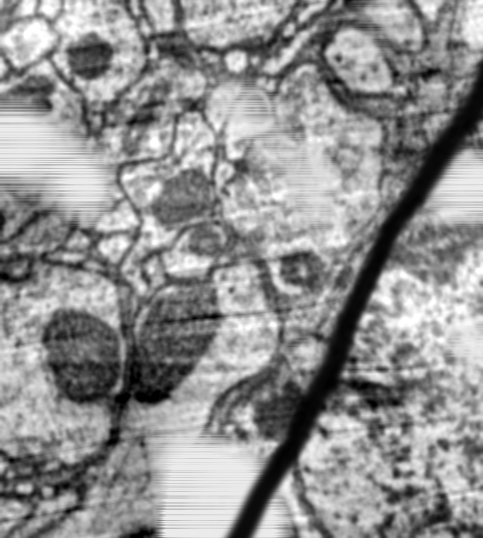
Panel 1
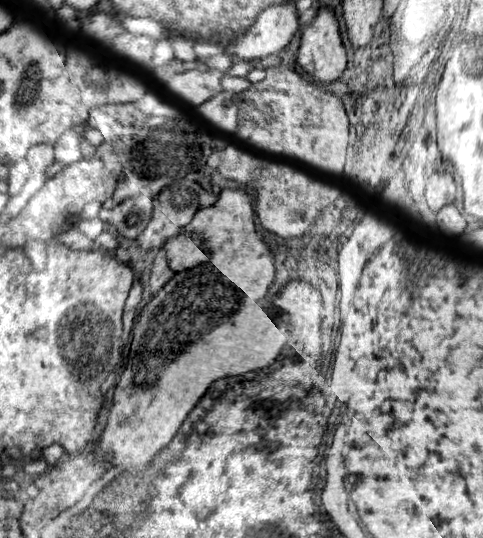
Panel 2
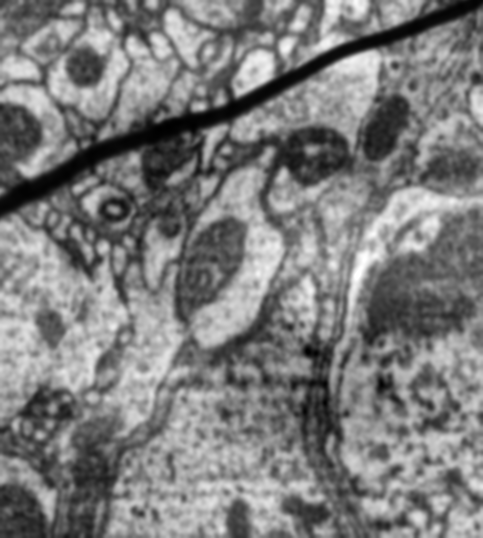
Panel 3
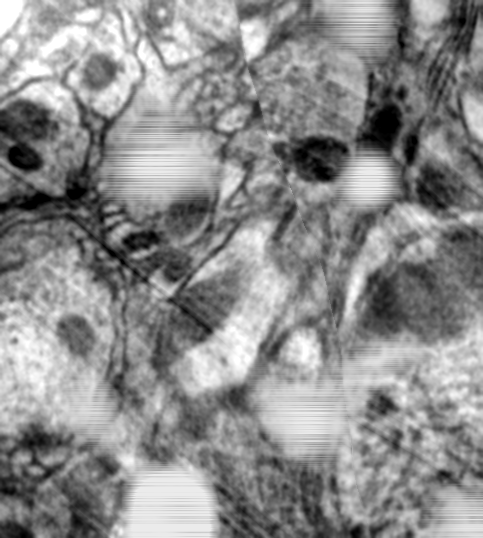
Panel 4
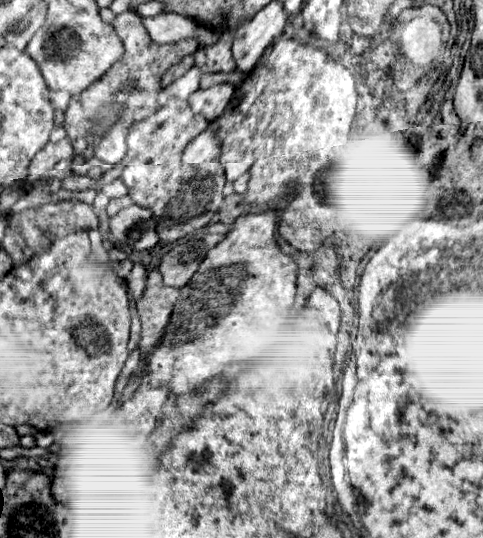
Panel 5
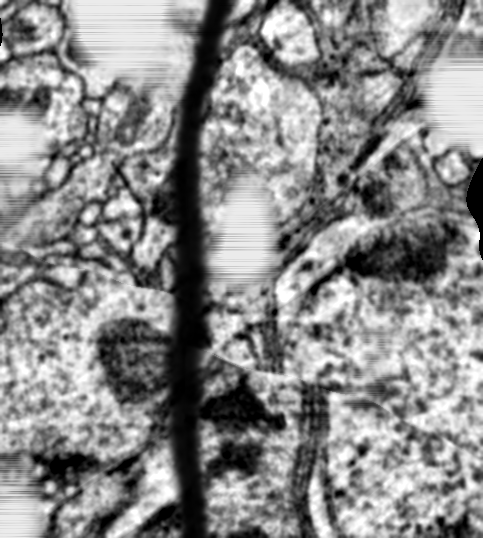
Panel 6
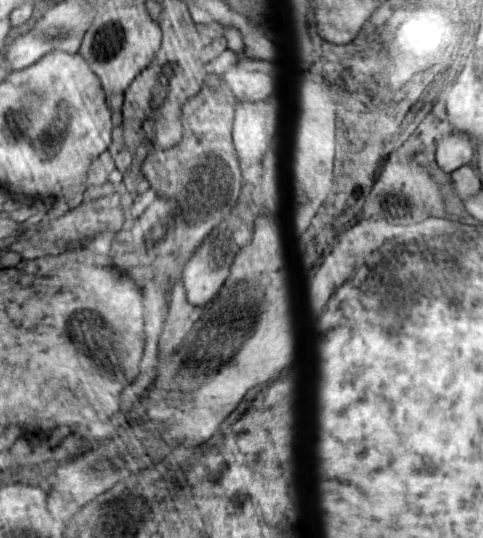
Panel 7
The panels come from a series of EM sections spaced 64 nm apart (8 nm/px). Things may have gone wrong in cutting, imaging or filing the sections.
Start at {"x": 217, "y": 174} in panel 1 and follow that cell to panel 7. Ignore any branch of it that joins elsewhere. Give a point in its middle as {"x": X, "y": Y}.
{"x": 251, "y": 174}

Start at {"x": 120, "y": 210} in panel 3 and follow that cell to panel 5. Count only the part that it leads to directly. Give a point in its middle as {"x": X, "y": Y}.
{"x": 134, "y": 231}

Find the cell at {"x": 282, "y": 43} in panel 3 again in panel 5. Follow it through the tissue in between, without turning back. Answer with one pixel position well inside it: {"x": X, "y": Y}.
{"x": 294, "y": 4}

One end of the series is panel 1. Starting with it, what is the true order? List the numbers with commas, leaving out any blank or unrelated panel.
1, 6, 2, 7, 5, 4, 3

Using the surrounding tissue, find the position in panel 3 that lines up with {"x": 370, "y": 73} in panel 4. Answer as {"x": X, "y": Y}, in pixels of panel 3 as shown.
{"x": 381, "y": 61}

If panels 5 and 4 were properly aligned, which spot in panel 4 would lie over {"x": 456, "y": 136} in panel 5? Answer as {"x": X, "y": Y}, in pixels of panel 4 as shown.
{"x": 427, "y": 109}

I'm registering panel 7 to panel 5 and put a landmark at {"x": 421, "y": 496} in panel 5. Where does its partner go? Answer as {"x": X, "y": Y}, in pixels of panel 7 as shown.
{"x": 360, "y": 506}

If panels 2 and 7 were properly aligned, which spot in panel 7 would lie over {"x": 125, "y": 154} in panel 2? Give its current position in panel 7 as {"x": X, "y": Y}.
{"x": 171, "y": 203}

